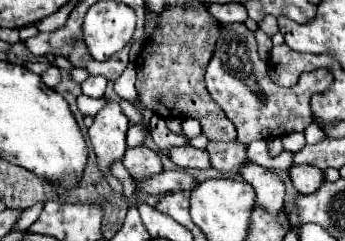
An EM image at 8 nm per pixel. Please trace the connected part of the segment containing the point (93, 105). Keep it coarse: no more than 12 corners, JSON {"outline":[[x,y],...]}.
{"outline":[[78,97],[78,109],[82,115],[94,117],[108,101]]}

